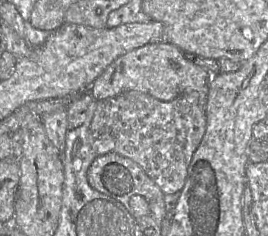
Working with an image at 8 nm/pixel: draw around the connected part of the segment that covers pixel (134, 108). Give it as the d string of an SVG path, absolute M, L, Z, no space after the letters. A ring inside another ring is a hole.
M128 91L97 101L89 127L89 143L97 156L117 153L134 161L161 189L164 195L180 192L187 169L206 130L205 106L199 104L198 92L182 94L171 101L161 101L148 94Z

